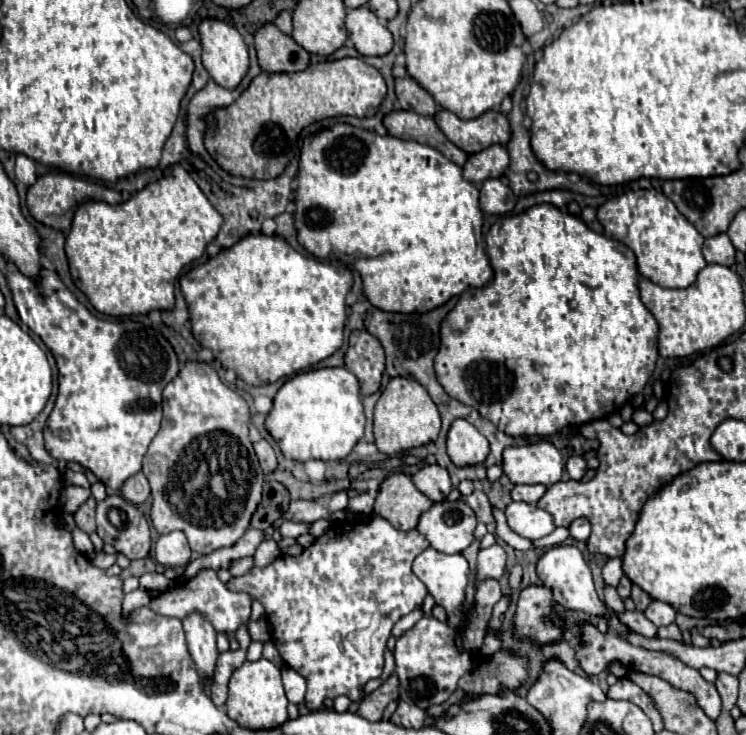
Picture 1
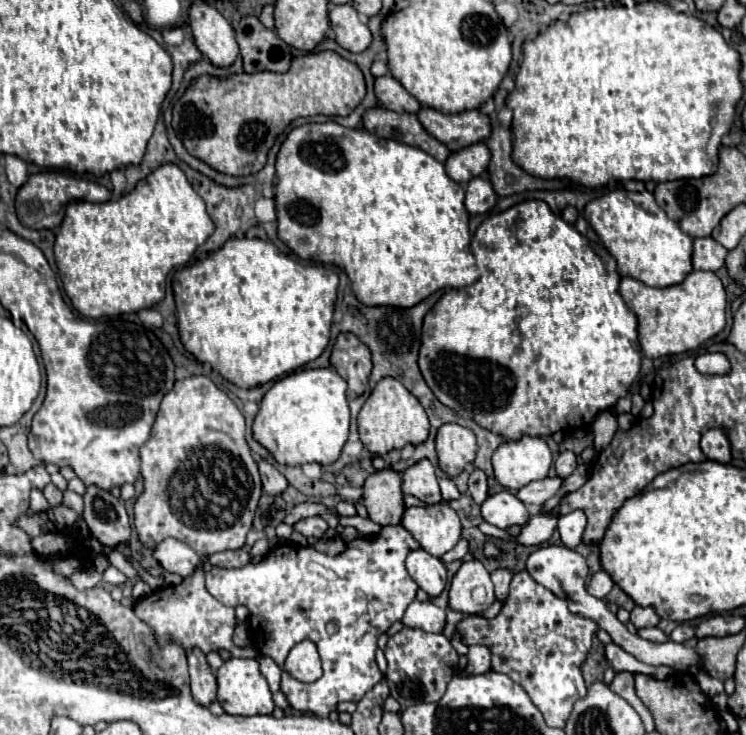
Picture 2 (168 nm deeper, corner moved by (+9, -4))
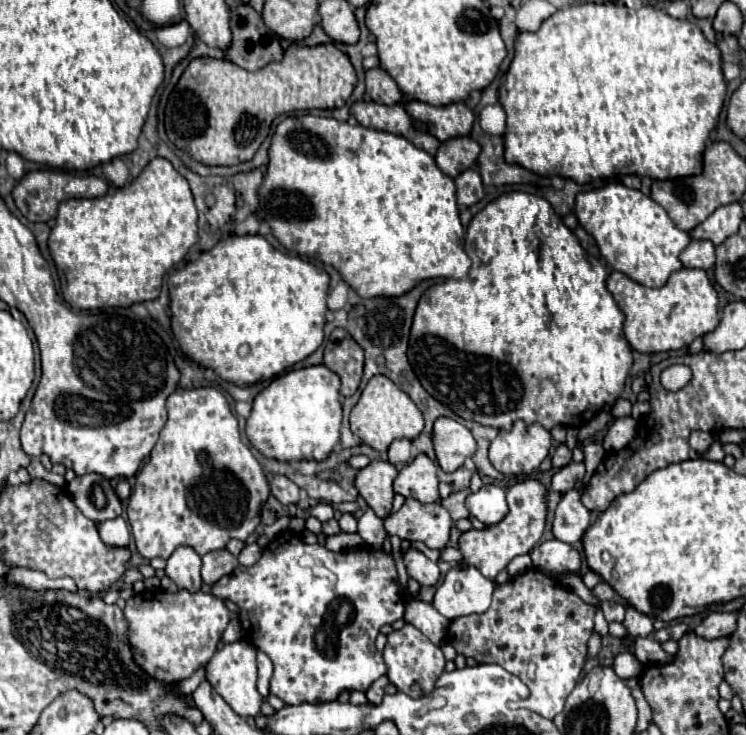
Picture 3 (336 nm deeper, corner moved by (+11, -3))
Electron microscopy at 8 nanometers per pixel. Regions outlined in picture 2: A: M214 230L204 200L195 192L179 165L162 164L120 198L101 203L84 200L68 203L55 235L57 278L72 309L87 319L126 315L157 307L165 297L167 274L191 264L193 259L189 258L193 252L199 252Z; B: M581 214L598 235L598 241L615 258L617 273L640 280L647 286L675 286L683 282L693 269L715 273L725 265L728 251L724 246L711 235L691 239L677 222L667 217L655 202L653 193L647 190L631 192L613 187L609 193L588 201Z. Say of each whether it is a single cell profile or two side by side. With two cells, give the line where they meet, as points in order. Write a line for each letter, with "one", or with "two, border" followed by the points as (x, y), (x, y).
A: one
B: two, border (693, 239), (691, 254), (691, 266), (693, 268)

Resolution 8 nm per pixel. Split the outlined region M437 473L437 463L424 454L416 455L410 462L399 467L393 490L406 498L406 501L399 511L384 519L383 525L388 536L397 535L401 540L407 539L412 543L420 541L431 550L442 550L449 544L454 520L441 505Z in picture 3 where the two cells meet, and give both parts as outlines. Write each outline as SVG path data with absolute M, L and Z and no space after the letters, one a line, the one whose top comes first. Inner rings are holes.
M416 455L399 467L393 490L406 499L415 499L424 504L435 503L441 499L437 473L437 463L428 455Z
M406 499L403 507L388 519L384 519L384 529L388 536L397 535L401 540L407 539L412 543L420 541L431 550L442 550L449 544L451 528L454 520L443 505L441 499L435 503L421 503L415 499Z

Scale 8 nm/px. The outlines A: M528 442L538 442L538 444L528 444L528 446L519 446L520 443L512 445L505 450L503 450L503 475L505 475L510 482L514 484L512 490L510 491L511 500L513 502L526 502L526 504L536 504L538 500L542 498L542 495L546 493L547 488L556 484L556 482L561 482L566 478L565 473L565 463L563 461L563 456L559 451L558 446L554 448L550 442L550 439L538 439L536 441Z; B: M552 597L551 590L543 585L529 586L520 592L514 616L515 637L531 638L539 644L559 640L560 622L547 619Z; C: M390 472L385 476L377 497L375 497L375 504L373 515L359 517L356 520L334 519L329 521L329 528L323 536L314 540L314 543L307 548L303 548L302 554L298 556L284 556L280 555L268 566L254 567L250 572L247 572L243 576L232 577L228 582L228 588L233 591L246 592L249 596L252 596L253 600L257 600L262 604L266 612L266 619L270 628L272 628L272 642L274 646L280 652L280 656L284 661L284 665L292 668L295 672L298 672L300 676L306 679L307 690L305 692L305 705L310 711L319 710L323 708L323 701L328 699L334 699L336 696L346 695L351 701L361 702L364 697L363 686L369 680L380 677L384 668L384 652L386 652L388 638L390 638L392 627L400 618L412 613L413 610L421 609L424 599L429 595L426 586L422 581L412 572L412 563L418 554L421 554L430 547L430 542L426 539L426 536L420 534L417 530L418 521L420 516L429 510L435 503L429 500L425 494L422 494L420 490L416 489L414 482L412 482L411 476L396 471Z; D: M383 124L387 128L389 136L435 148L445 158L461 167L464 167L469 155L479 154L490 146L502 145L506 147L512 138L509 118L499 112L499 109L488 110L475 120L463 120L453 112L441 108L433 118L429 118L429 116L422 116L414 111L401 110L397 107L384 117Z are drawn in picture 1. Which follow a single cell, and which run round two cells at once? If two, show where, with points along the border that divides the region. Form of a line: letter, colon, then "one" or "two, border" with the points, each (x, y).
A: two, border (514, 485), (539, 483), (547, 487)
B: one
C: two, border (373, 514), (376, 513), (383, 517), (400, 530), (416, 529)
D: two, border (434, 117), (433, 120), (443, 135), (468, 155)

